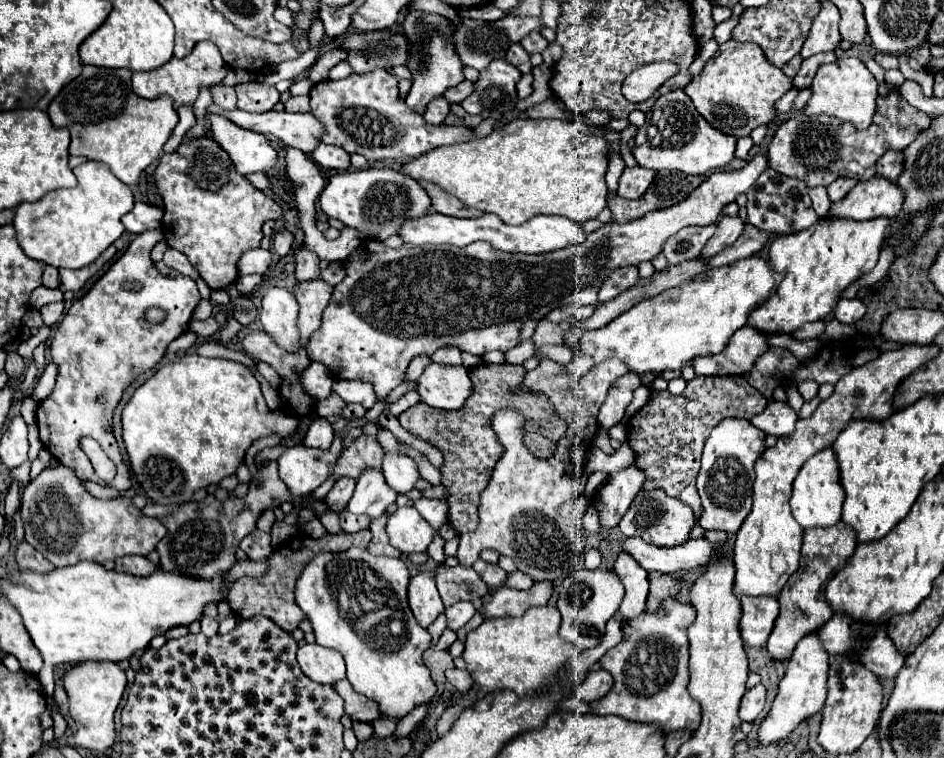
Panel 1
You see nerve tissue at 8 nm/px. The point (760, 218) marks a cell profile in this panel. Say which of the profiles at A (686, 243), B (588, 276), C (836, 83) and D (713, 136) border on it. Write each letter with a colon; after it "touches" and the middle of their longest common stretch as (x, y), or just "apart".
A: apart
B: touches (755, 180)
C: apart
D: apart

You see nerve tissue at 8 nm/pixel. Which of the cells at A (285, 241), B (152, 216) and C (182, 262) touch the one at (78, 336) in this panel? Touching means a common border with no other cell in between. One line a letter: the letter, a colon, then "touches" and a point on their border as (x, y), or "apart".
A: apart
B: touches (148, 230)
C: touches (186, 276)

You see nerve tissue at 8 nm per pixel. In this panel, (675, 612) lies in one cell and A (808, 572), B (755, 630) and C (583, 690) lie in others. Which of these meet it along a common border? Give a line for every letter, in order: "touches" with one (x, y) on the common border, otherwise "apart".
A: apart
B: apart
C: touches (610, 688)

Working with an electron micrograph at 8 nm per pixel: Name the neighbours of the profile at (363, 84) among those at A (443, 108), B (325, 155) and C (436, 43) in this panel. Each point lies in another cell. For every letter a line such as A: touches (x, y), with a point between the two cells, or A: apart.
A: touches (429, 123)
B: touches (337, 146)
C: touches (410, 108)

